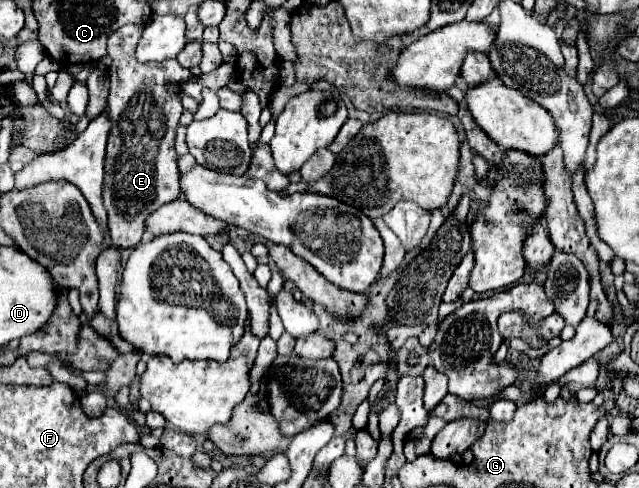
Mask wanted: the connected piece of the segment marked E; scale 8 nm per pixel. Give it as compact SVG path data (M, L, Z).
M123 26L109 36L107 48L107 54L113 58L109 68L111 94L107 110L113 128L107 142L103 202L109 216L111 240L119 248L137 246L143 236L143 220L153 210L179 196L175 130L183 112L180 85L191 74L176 59L160 63L137 62L135 46L141 32L143 26Z

